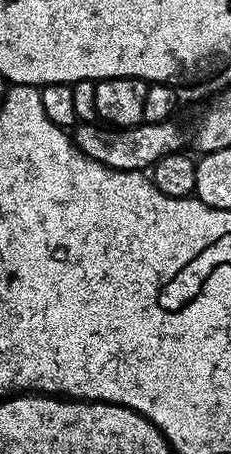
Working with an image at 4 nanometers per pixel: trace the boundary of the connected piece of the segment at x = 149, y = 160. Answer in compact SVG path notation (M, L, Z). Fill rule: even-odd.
M79 122L73 128L72 138L74 146L79 147L92 161L100 161L100 165L108 165L112 169L121 171L145 172L153 167L160 157L173 151L181 151L187 145L177 122L168 123L139 123L137 127L123 127L115 129L109 125L99 125L97 122Z

